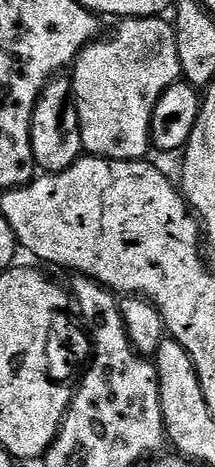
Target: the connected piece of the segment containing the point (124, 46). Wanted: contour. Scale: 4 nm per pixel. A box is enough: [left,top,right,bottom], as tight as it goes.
[71,18,182,160]

